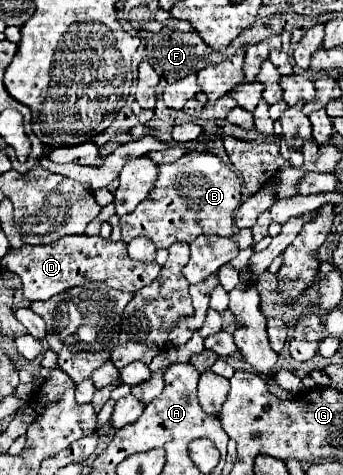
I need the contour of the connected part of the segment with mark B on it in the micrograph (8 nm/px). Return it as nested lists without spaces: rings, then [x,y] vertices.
[[[192,151],[174,163],[160,163],[152,195],[136,211],[120,217],[122,241],[132,241],[142,235],[152,239],[156,249],[168,249],[174,243],[192,243],[200,235],[232,237],[234,209],[242,203],[240,191],[238,175],[212,153]]]

